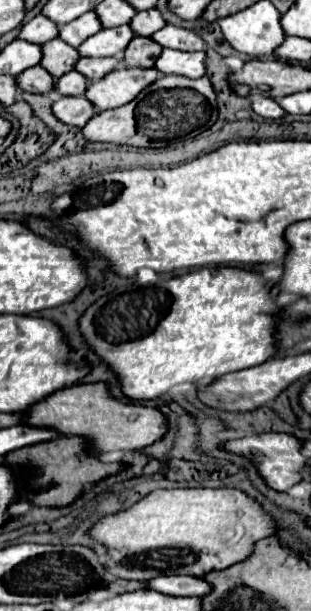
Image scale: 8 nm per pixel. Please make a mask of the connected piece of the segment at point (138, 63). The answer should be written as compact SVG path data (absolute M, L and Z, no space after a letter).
M135 37L135 43L125 51L125 63L129 67L153 67L161 53L163 47L151 37Z

